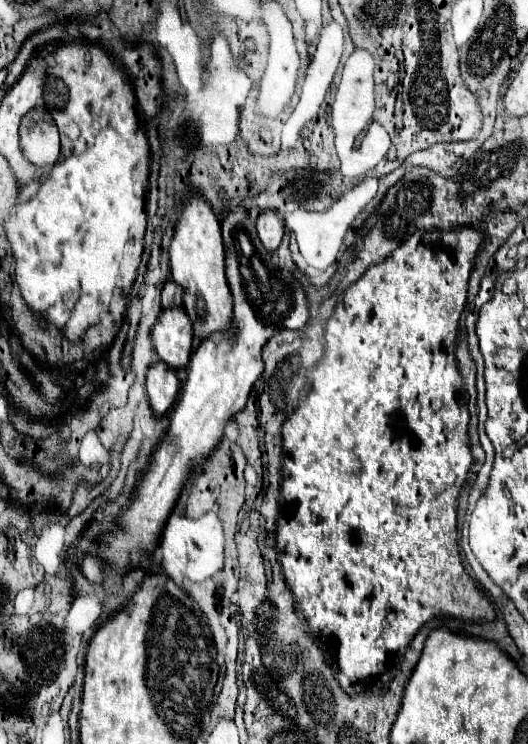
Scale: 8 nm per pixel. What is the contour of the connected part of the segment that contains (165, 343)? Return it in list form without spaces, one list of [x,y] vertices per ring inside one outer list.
[[[184,307],[164,309],[154,323],[152,343],[158,357],[174,369],[186,367],[192,357],[192,323]]]

